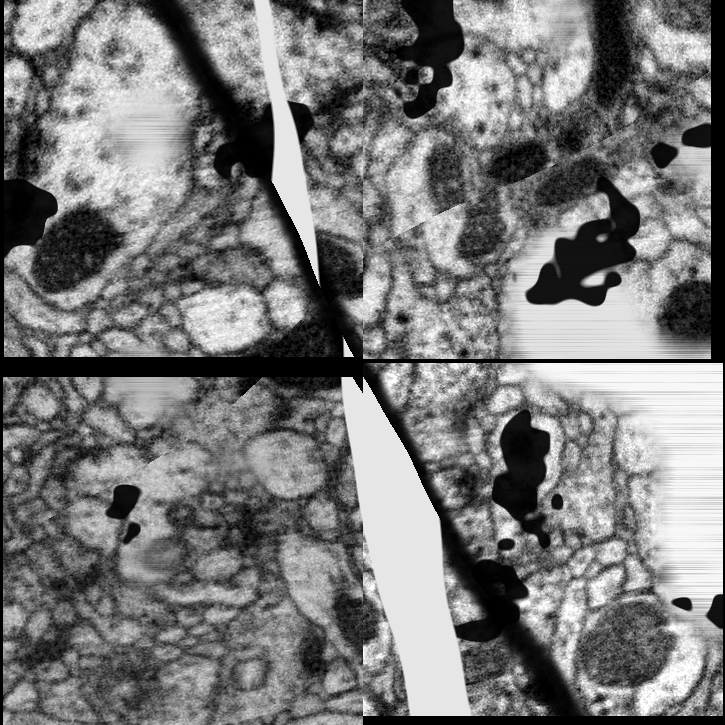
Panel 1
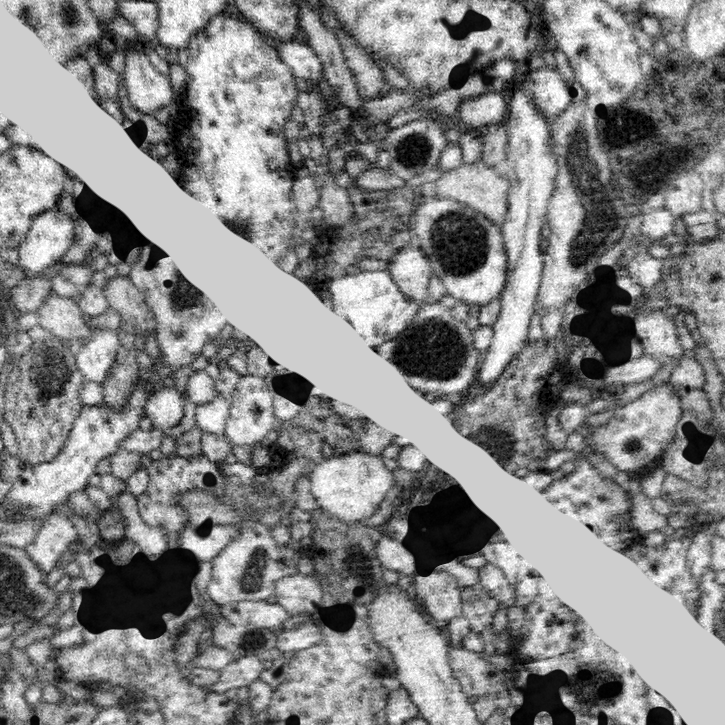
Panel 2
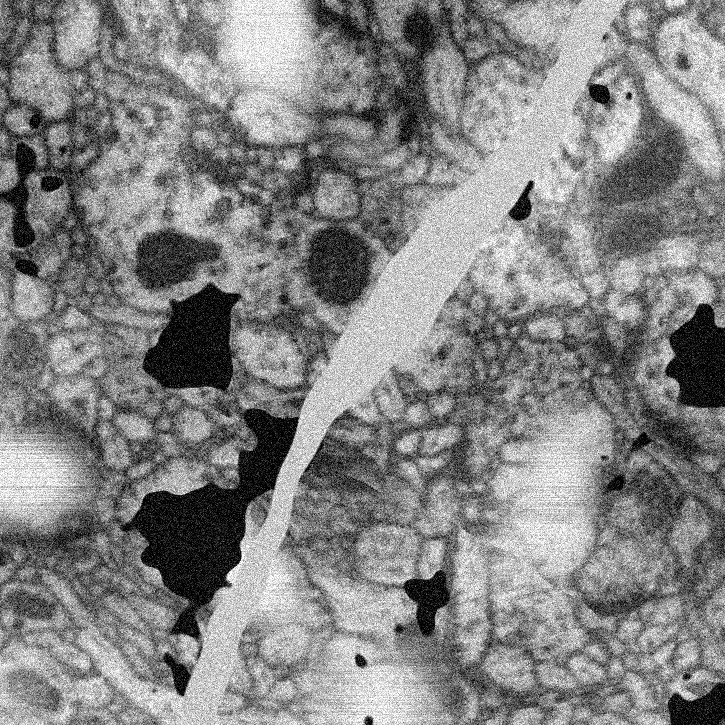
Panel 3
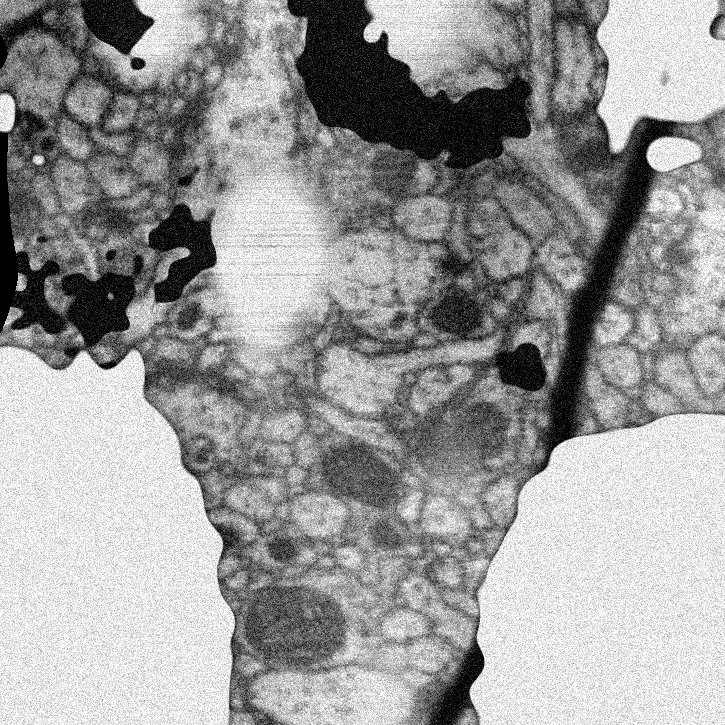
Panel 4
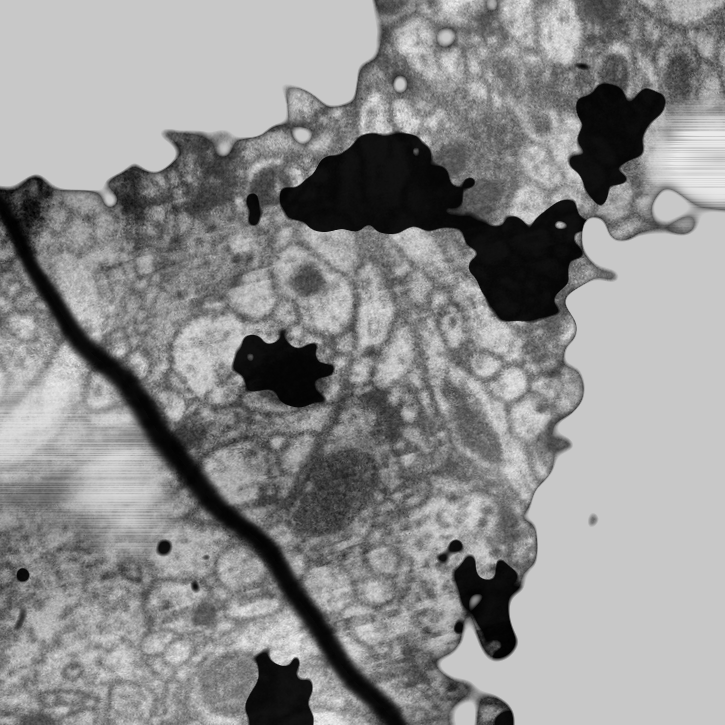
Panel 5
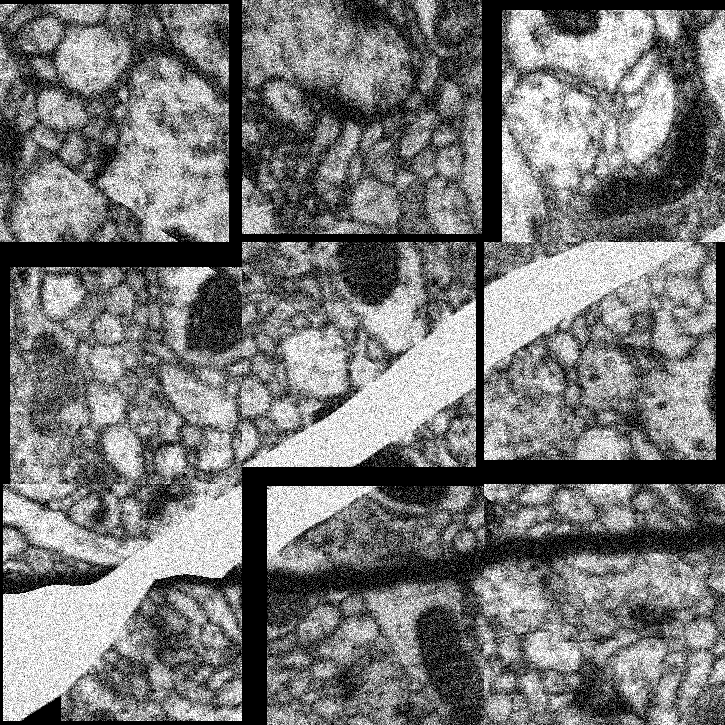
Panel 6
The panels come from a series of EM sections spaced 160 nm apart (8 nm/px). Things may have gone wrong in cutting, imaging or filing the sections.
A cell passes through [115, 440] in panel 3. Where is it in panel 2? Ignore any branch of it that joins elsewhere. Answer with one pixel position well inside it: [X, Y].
[95, 363]

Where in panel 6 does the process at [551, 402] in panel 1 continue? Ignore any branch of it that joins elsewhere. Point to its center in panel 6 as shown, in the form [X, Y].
[571, 506]

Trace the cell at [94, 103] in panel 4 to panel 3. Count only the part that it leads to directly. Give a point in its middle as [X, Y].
[33, 300]

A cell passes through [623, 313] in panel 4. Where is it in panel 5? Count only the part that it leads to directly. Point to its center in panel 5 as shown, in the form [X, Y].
[513, 383]

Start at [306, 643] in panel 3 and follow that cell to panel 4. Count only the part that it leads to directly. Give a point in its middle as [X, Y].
[319, 515]

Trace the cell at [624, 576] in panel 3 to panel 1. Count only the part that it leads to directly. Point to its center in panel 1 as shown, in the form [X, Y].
[586, 500]

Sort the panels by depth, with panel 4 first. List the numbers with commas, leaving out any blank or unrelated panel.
4, 5, 2, 1, 6, 3

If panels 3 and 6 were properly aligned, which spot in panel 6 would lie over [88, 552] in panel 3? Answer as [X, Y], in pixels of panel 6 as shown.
[105, 552]

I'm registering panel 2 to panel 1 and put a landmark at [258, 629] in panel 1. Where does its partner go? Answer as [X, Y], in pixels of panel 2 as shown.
[330, 661]

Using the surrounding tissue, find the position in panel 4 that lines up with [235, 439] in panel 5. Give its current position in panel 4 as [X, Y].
[377, 366]

